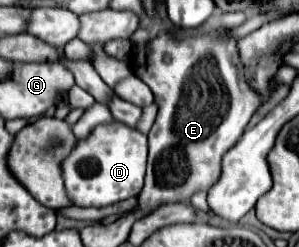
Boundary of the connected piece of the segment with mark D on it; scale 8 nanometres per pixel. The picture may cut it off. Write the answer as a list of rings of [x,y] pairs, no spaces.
[[[111,121],[97,125],[89,137],[77,139],[75,151],[63,159],[63,179],[67,197],[77,207],[107,207],[129,197],[137,197],[143,189],[147,163],[147,137],[129,125]]]

